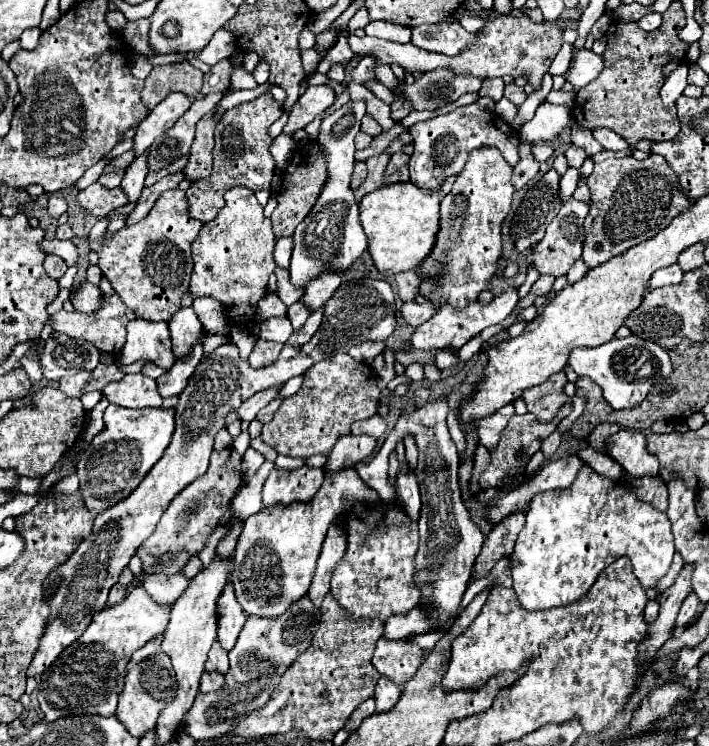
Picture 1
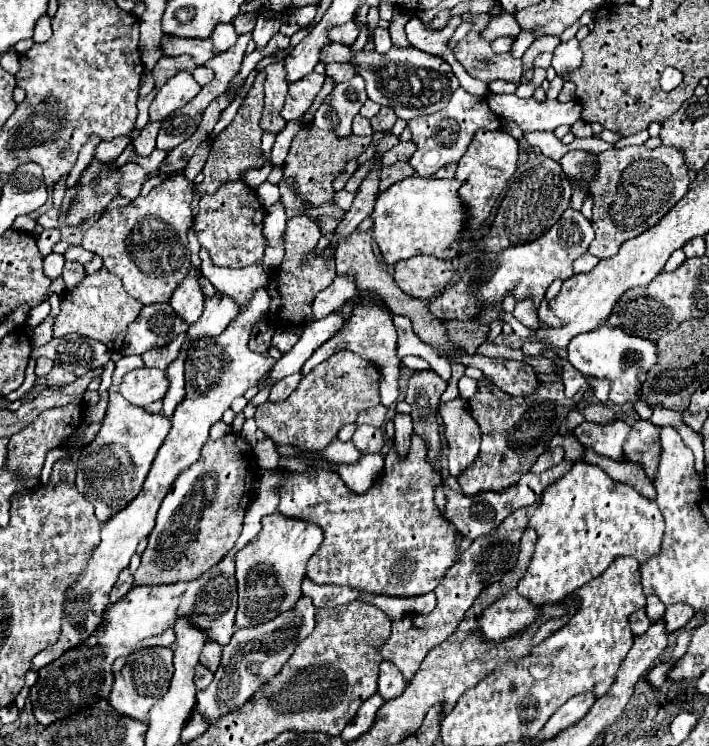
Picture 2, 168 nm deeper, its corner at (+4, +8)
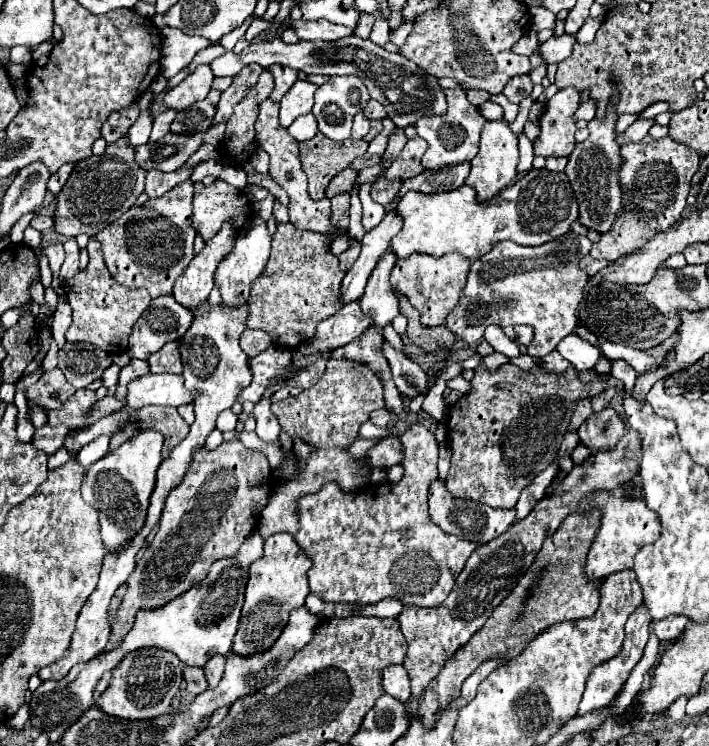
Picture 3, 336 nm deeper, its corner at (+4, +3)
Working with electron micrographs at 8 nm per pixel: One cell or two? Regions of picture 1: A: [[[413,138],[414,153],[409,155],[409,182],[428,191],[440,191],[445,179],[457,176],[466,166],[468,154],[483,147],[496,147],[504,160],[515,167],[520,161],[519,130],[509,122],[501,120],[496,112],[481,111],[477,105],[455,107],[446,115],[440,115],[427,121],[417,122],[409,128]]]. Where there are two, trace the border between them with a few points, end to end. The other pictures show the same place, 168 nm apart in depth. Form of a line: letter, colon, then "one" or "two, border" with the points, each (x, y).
A: one

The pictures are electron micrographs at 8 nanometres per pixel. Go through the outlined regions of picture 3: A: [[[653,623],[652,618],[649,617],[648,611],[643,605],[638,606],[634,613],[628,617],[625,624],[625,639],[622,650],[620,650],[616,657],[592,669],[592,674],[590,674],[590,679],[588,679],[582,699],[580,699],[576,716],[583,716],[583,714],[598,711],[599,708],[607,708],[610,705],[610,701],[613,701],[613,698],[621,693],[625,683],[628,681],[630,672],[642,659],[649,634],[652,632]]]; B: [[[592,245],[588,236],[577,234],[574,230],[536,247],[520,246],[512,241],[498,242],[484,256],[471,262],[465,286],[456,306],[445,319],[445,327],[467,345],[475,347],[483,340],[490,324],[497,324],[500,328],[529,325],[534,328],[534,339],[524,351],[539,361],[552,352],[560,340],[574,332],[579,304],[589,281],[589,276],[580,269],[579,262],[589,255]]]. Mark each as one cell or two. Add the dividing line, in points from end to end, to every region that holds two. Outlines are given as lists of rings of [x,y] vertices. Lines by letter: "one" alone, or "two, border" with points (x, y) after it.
A: one
B: one

